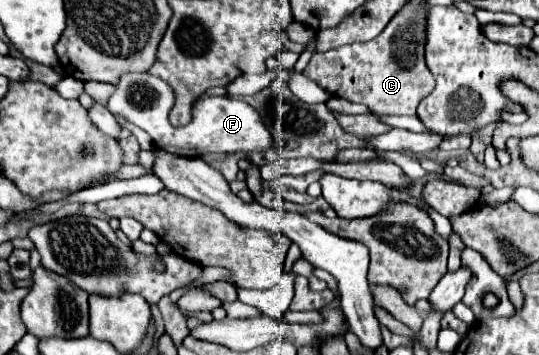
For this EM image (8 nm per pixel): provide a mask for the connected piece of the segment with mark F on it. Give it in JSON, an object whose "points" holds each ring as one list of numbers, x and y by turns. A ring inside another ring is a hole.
{"points":[[148,73,124,75,124,79,120,79,114,95,108,101,108,111,118,113,130,123,142,127,152,137,158,149,184,157,202,157,208,153,266,153,274,145,272,133,268,131,268,127,264,127,258,111,246,101,232,99,228,95,198,99,192,107,192,121,184,127,172,127,168,121,170,87,162,79,156,79],[154,89,162,91,154,95]]}

